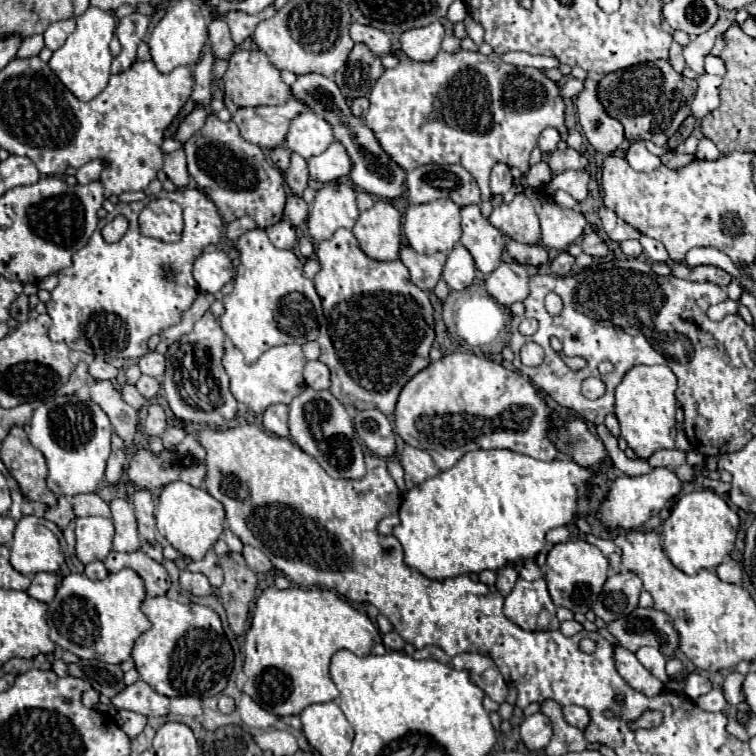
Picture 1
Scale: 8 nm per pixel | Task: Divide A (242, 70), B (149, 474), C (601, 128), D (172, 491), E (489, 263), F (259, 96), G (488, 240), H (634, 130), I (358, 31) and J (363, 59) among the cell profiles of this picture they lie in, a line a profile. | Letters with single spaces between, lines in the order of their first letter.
A F
B
C
D
E G
H
I
J

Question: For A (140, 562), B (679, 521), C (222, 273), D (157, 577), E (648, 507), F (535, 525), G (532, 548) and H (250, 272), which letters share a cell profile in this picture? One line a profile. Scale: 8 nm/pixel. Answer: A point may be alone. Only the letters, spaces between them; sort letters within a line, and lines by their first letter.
A D
B
C
E
F G
H

